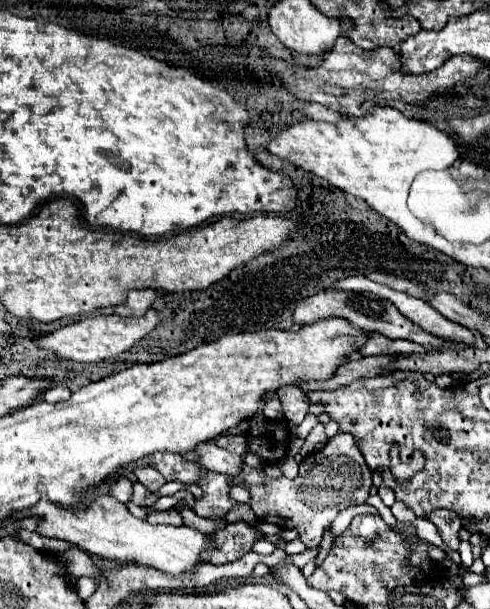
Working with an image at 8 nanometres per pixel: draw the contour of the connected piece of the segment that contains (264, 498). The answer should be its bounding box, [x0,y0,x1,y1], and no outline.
[238,434,372,548]

